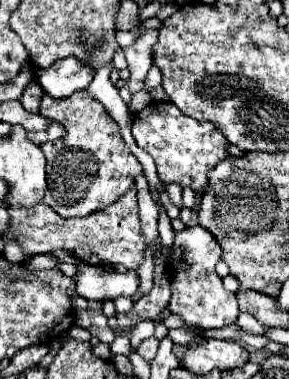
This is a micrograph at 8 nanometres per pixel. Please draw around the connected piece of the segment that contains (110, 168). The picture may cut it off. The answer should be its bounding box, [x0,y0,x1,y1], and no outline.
[40,92,142,217]

